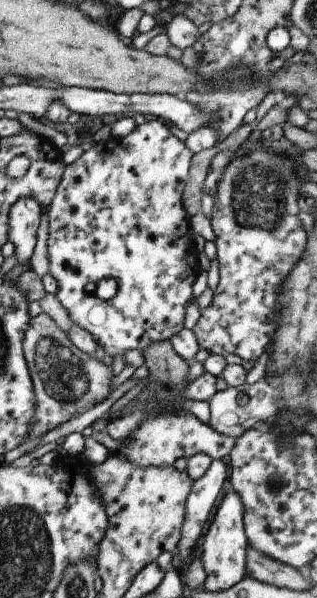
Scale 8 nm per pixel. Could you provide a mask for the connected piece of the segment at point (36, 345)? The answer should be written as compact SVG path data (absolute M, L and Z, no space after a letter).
M48 313L35 317L31 322L25 352L38 393L38 423L32 427L28 441L34 441L58 429L60 425L106 401L116 391L114 381L117 375L114 362L107 358L105 361L98 361L95 356L82 351L71 335Z

